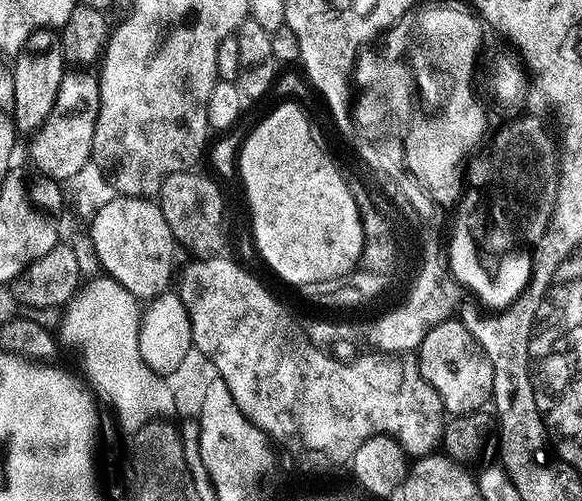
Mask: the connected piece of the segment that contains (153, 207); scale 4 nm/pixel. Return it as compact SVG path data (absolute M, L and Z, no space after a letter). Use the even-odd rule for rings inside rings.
M117 194L116 199L96 211L90 226L92 251L104 266L103 274L118 281L135 299L149 301L173 286L172 262L176 259L178 244L162 217L159 202L139 195Z

